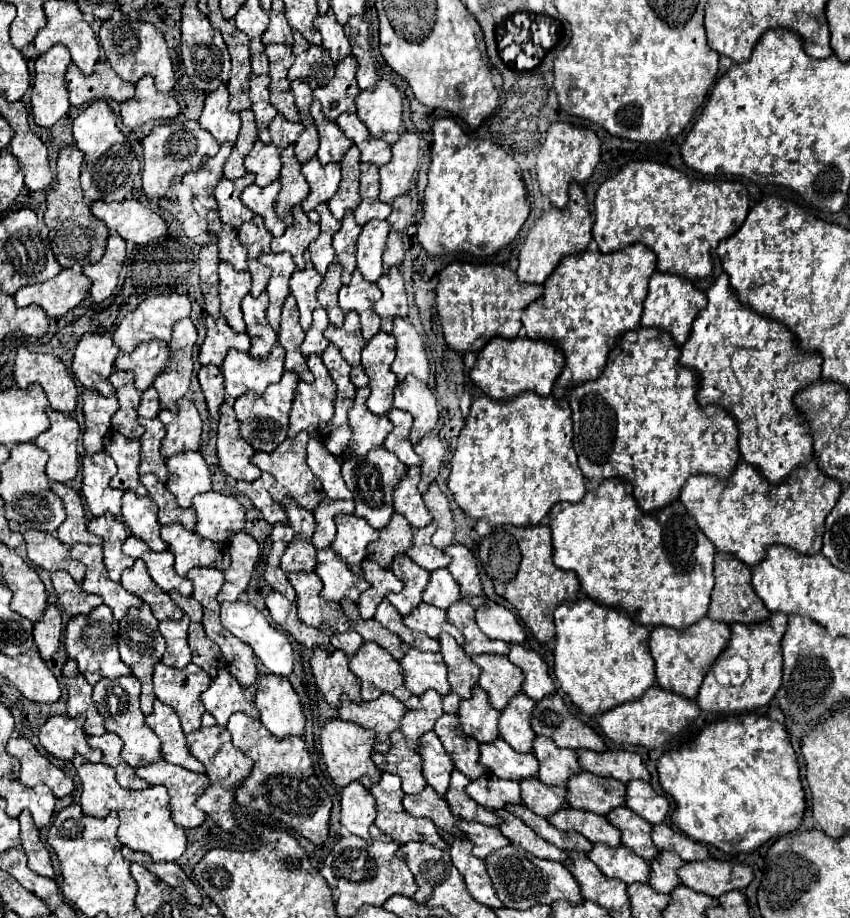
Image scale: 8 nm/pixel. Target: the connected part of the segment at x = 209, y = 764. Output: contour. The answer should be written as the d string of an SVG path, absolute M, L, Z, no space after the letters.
M214 725L214 727L200 727L198 731L192 731L186 735L186 741L188 741L188 749L190 753L204 763L206 767L206 775L210 779L210 785L206 787L206 791L196 799L196 807L200 811L204 811L206 815L210 815L214 819L216 825L220 825L224 831L232 831L232 829L238 829L235 836L240 839L249 842L250 834L246 832L238 825L236 825L236 819L234 819L234 813L232 813L232 803L234 803L234 787L238 787L242 783L242 779L252 771L252 759L246 757L240 749L236 749L232 745L232 739L230 739L230 733L220 727L220 725Z

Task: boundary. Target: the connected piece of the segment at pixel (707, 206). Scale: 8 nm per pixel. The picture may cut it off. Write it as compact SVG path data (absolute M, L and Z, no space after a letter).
M634 161L622 167L616 177L604 181L596 193L594 201L596 221L592 227L592 237L598 243L598 249L604 253L620 251L628 245L642 243L644 247L652 249L658 257L658 269L664 273L680 275L692 283L694 287L706 291L708 285L714 283L714 251L718 243L730 237L736 227L732 219L746 219L748 215L748 191L740 181L718 181L718 179L690 179L684 173L654 161Z

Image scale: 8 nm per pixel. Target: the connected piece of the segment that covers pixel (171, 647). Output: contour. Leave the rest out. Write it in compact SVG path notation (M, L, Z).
M188 615L182 619L174 621L162 621L160 623L160 633L166 639L166 653L162 657L162 663L168 667L184 667L188 661L192 661L190 649L188 649Z

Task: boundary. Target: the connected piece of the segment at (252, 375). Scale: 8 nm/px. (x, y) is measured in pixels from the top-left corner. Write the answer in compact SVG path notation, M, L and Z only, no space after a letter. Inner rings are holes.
M278 345L270 351L268 357L250 357L244 351L230 349L222 363L222 375L226 379L228 397L238 397L244 391L252 389L262 393L268 385L280 381L284 371L284 349Z

